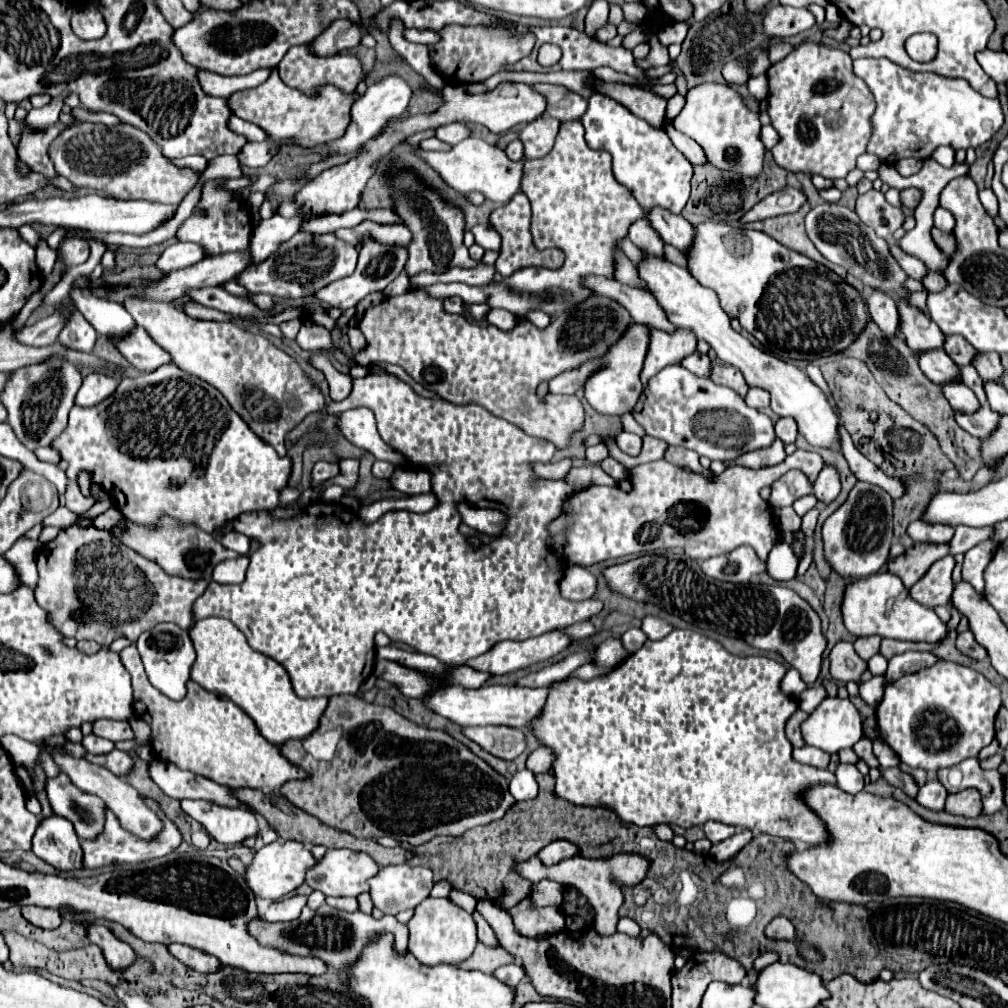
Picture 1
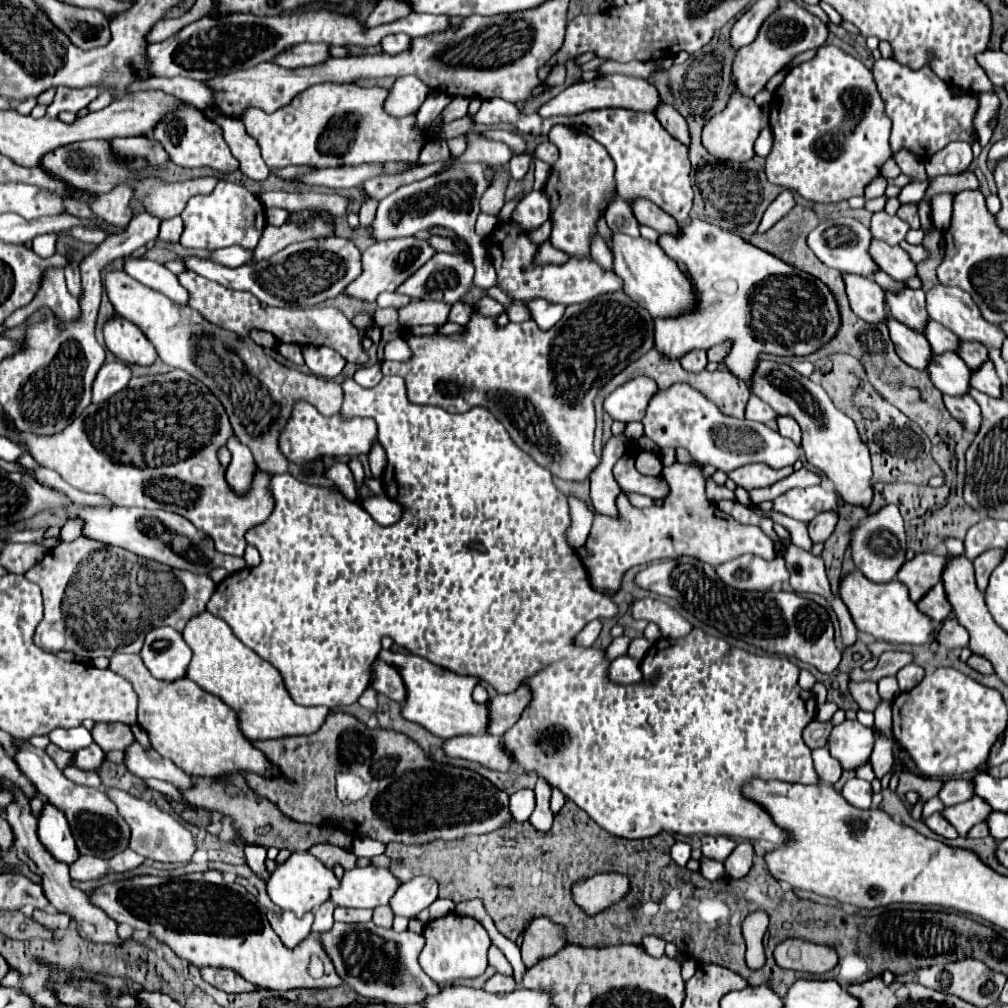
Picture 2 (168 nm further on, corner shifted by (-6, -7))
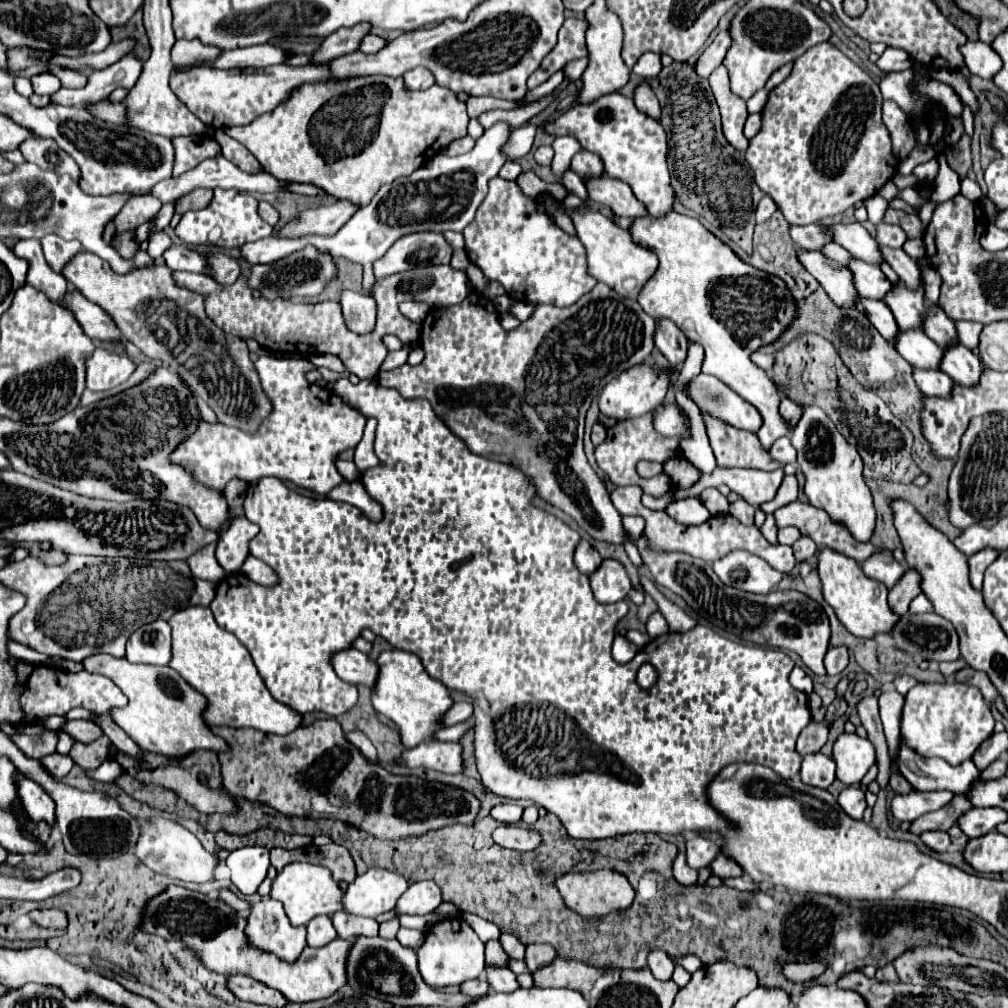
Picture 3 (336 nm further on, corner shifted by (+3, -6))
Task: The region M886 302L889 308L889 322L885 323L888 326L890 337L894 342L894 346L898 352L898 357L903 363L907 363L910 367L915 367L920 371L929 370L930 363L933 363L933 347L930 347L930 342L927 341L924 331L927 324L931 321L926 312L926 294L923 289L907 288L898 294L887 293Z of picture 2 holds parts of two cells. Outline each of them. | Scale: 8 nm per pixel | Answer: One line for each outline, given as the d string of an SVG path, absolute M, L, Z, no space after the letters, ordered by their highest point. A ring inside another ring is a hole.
M907 288L898 294L887 292L885 294L889 314L893 319L911 331L924 334L931 317L926 312L926 294L923 289Z
M890 316L889 322L885 324L888 326L890 337L898 352L898 357L902 359L903 363L927 372L930 363L933 363L935 354L925 335L911 331L904 324L893 319L892 316Z

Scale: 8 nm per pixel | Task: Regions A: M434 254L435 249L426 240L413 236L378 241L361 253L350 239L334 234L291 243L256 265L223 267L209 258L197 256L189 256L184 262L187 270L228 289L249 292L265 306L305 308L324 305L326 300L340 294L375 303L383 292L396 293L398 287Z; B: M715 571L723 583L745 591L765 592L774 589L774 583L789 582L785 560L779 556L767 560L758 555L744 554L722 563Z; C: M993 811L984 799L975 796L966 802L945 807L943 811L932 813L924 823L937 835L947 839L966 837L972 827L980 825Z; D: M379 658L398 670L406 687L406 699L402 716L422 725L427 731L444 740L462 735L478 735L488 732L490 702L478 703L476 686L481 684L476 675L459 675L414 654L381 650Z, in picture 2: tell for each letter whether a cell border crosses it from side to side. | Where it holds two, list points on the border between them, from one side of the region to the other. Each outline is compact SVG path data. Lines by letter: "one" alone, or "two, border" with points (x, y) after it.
A: two, border (362, 253), (362, 270), (343, 293)
B: one
C: two, border (942, 811), (941, 813), (955, 828), (958, 836)
D: one

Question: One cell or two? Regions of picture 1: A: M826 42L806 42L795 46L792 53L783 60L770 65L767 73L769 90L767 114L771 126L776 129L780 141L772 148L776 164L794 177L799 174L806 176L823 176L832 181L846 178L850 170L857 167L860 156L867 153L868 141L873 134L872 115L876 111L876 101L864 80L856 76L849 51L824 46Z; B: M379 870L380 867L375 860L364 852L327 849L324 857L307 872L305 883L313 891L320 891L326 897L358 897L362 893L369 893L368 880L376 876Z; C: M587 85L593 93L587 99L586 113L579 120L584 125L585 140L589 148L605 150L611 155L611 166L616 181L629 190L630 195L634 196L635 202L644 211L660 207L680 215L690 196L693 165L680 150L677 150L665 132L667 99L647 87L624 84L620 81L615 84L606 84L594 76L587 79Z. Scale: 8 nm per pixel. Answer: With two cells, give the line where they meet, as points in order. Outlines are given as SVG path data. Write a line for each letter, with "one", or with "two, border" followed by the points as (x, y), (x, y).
A: one
B: one
C: two, border (593, 93), (601, 93), (615, 99), (641, 119), (645, 119), (653, 126), (664, 129)

